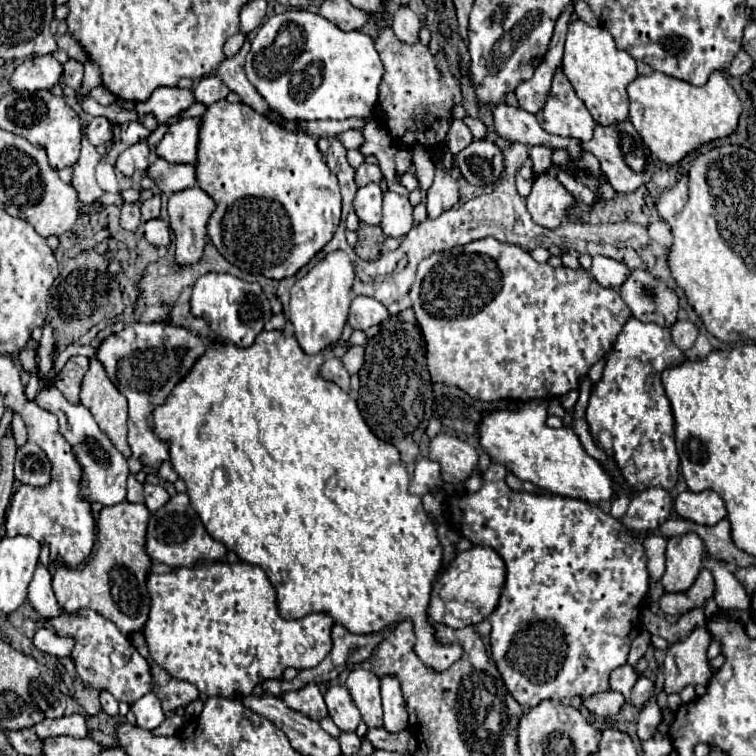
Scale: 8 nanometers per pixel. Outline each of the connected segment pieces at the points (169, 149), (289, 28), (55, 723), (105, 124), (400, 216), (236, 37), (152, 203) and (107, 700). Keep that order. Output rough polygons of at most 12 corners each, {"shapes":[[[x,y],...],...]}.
{"shapes":[[[199,120],[169,126],[155,154],[169,164],[197,160]],[[287,10],[245,72],[283,118],[369,118],[385,66],[367,34]],[[81,714],[45,718],[35,726],[39,738],[85,738]],[[93,118],[85,130],[89,144],[109,144],[111,122]],[[383,194],[381,228],[391,238],[405,236],[413,226],[407,196]],[[241,32],[225,42],[225,56],[235,56],[245,42]],[[159,196],[145,200],[141,222],[159,218]],[[101,694],[101,708],[107,716],[119,718],[119,702]]]}

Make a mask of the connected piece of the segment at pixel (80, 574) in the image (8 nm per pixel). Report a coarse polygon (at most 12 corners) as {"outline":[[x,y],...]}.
{"outline":[[145,504],[103,508],[95,556],[52,576],[67,612],[123,634],[149,614]]}

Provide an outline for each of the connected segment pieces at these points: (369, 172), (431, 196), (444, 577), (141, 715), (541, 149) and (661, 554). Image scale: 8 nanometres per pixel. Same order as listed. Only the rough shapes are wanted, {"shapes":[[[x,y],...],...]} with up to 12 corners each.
{"shapes":[[[361,164],[355,170],[355,184],[367,186],[379,182],[381,174],[375,164]],[[437,166],[425,194],[429,218],[459,202],[451,168]],[[461,552],[435,580],[429,618],[475,626],[497,606],[505,562]],[[153,692],[133,702],[137,726],[157,728],[165,718]],[[533,146],[529,156],[533,172],[543,174],[551,168],[553,148]],[[667,538],[643,542],[649,558],[651,586],[665,572]]]}

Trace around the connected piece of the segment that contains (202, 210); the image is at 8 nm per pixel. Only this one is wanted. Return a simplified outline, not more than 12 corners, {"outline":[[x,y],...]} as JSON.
{"outline":[[199,186],[167,202],[177,262],[199,262],[215,210]]}

